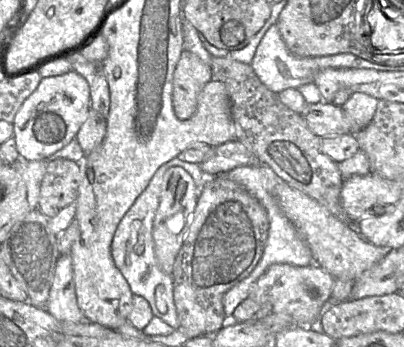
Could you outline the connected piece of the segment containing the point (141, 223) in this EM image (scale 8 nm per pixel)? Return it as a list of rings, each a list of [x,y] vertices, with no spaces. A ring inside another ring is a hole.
[[[176,157],[161,165],[155,172],[146,188],[141,192],[130,209],[120,221],[111,243],[111,256],[115,266],[126,279],[133,295],[144,297],[150,304],[154,317],[160,318],[173,329],[178,329],[179,321],[173,297],[172,274],[165,273],[158,265],[152,236],[153,222],[159,206],[161,182],[165,172],[179,166],[185,170],[185,161]],[[162,286],[162,299],[166,304],[166,313],[161,313],[156,306],[156,289]]]

